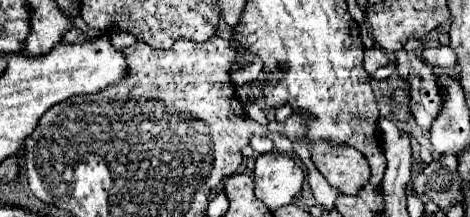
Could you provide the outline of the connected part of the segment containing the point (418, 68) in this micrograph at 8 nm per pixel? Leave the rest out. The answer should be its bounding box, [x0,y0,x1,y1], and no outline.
[395,50,445,128]

